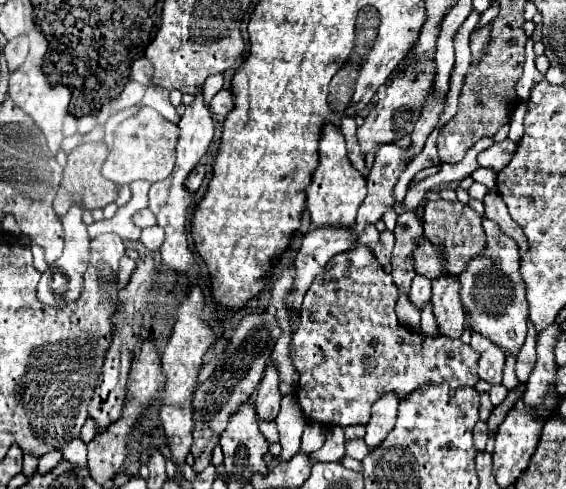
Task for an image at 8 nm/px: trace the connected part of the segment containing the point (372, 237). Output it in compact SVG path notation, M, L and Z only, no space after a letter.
M373 224L368 225L364 232L358 236L358 240L356 240L356 244L366 244L370 248L374 248L376 242L380 242L380 234L378 234L378 230Z

